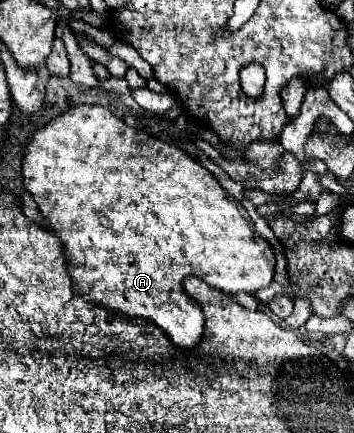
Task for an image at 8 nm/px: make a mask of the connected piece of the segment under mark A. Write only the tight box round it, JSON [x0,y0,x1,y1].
[22,105,276,351]

